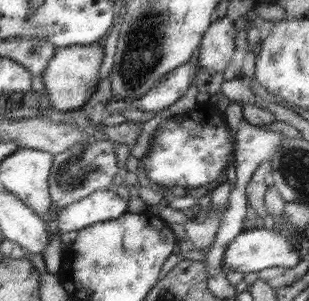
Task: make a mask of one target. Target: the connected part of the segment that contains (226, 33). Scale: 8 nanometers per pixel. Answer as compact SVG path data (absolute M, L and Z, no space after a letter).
M229 17L213 21L200 43L200 67L223 73L235 51L235 27Z

